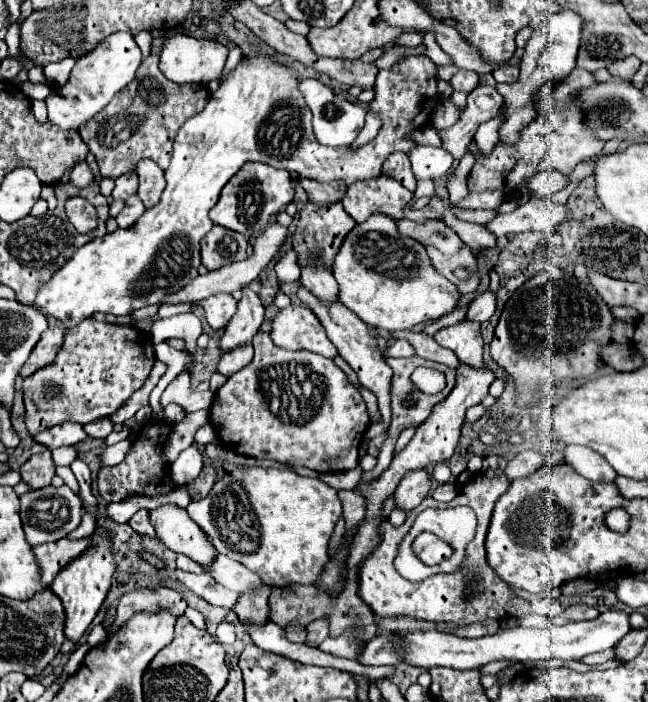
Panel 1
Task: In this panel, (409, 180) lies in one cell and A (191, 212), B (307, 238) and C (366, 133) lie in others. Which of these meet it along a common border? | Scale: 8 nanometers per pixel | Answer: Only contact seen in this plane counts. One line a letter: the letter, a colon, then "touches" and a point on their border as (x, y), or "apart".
A: touches (389, 155)
B: apart
C: apart

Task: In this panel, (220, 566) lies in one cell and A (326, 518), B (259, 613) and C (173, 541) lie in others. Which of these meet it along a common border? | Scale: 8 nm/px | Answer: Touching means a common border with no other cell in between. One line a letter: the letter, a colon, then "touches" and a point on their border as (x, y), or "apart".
A: touches (244, 565)
B: touches (252, 589)
C: touches (211, 563)

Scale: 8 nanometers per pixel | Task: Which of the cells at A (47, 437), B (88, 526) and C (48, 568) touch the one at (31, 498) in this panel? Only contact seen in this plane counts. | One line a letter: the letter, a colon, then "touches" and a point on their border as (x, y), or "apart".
A: apart
B: touches (79, 525)
C: touches (50, 542)

